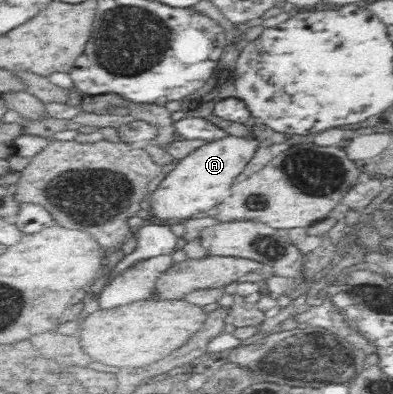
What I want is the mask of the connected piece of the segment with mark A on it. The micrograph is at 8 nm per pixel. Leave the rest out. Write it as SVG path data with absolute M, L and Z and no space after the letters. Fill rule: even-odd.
M227 136L218 141L205 143L185 158L177 160L174 168L157 186L157 190L145 198L151 204L150 210L153 214L149 220L169 225L183 223L201 212L212 211L214 206L227 198L231 186L236 183L236 178L242 173L245 164L253 158L255 150L255 140Z

